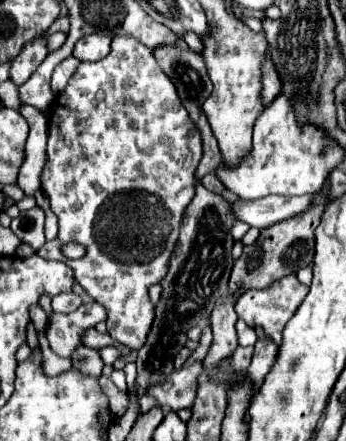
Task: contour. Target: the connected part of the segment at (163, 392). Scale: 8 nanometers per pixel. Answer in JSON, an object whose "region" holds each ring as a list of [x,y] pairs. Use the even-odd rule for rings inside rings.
{"region":[[[201,361],[183,365],[181,369],[173,371],[171,377],[167,377],[163,381],[163,385],[151,385],[151,389],[147,393],[153,395],[161,405],[169,405],[171,411],[191,409],[197,387],[199,387],[197,379],[201,373],[203,373]]]}

